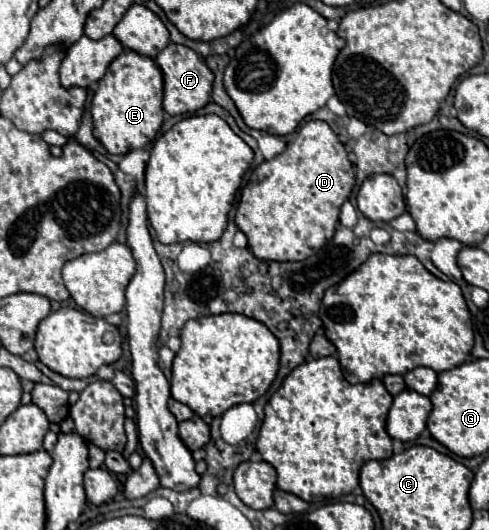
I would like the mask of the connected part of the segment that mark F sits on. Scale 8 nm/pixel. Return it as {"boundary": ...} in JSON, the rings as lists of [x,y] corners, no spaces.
{"boundary":[[[170,43],[164,51],[158,53],[158,57],[154,61],[160,67],[162,77],[164,77],[164,111],[168,115],[194,113],[210,101],[214,75],[210,73],[210,69],[202,61],[202,57],[198,53],[194,53],[190,47]]]}

